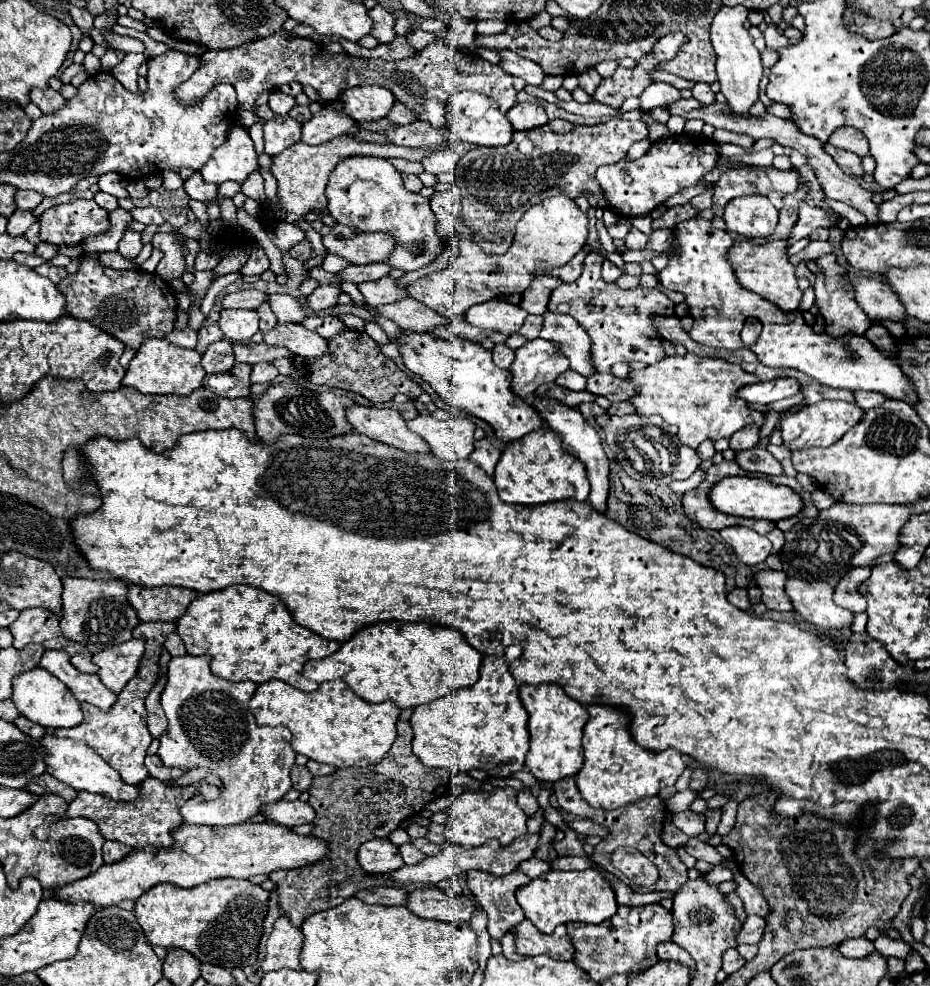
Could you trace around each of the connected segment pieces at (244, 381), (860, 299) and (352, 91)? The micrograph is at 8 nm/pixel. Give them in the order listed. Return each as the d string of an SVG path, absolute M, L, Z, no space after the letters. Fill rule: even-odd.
M236 362L230 372L208 374L204 378L204 386L224 398L250 396L250 370L252 370L252 366Z
M860 278L858 282L852 282L852 286L856 302L874 322L880 318L902 322L904 306L896 300L896 294L892 292L892 288L888 288L888 284L872 278Z
M356 86L348 88L340 96L344 112L356 122L386 118L396 98L388 88L382 86Z

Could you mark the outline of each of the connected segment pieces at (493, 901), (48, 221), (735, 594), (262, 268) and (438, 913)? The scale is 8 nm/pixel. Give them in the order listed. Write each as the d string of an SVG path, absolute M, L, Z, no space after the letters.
M480 870L468 872L468 888L488 914L490 938L500 940L508 928L524 920L524 912L516 902L514 892L528 882L530 878L522 872L512 872L500 878Z
M72 200L42 212L40 240L54 246L76 246L88 236L110 230L108 212L94 200Z
M734 588L730 594L728 594L728 602L738 606L740 610L748 610L750 608L750 600L748 600L748 592L744 588Z
M250 258L242 268L240 268L240 274L242 276L260 276L262 272L266 272L270 266L268 258Z
M438 888L408 892L406 908L420 918L442 922L466 922L474 914L474 904L466 896L450 896Z

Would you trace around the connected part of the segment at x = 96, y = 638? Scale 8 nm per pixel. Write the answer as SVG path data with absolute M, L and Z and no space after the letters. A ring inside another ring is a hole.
M62 578L62 620L60 628L68 640L84 644L92 654L122 644L132 638L132 630L140 624L126 594L128 586L122 580L84 580Z

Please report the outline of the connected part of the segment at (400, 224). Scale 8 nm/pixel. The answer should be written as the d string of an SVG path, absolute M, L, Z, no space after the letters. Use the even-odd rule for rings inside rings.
M374 156L344 158L330 172L326 198L328 198L328 210L338 224L350 228L354 226L364 232L388 232L390 236L396 238L398 246L388 260L388 264L394 268L400 268L404 272L424 268L438 256L442 256L446 248L444 240L436 232L436 216L430 210L430 202L420 194L408 192L402 186L402 174L396 172L390 160Z

